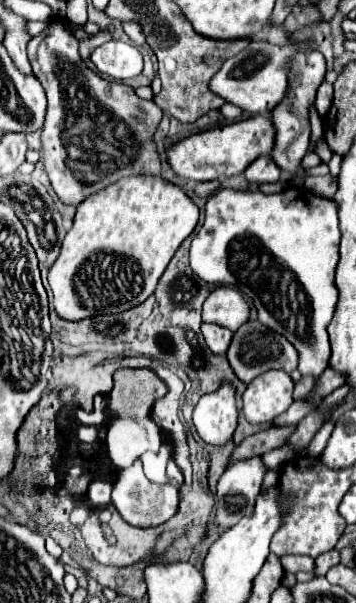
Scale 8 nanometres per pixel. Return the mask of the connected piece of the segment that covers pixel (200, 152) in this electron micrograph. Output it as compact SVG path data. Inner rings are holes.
M255 115L225 127L215 127L215 129L185 137L183 141L175 143L167 151L167 161L175 175L199 183L199 181L219 179L219 175L225 175L225 177L239 175L259 155L269 155L271 149L273 149L273 123L269 123L269 117Z

